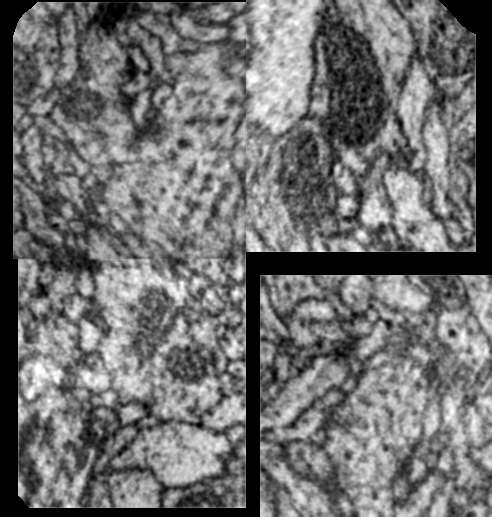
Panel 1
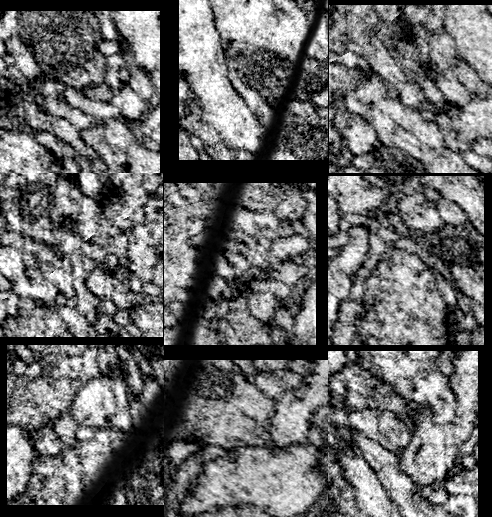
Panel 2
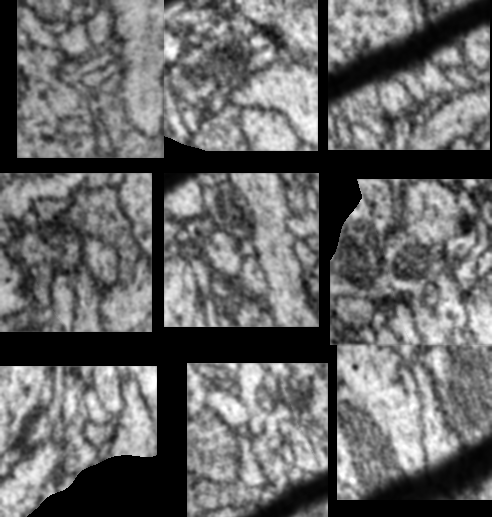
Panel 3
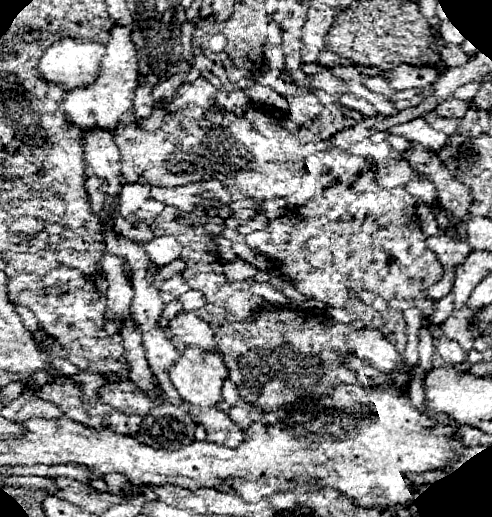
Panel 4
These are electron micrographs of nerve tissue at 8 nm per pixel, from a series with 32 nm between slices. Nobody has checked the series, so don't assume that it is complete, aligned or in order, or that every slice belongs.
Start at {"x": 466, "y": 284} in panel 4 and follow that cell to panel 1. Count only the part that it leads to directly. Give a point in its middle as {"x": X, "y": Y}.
{"x": 179, "y": 200}

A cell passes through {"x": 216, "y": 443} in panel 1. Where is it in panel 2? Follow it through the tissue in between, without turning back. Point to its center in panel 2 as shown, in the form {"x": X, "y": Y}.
{"x": 281, "y": 482}

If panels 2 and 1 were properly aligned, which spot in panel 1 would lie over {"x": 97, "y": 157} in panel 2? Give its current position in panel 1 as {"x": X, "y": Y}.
{"x": 168, "y": 81}

